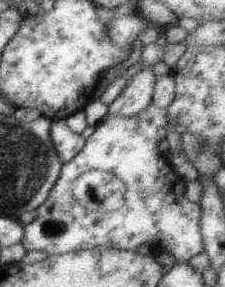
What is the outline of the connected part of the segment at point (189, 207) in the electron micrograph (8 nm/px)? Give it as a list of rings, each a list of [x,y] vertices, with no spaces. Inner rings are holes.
[[[152,102],[137,112],[135,116],[109,116],[107,115],[96,124],[95,131],[86,139],[86,144],[79,150],[79,154],[66,163],[62,163],[59,178],[55,186],[49,192],[47,200],[37,207],[37,216],[33,222],[24,225],[25,236],[22,243],[27,252],[41,250],[45,254],[65,254],[65,252],[77,252],[85,248],[117,248],[117,250],[136,251],[139,246],[159,246],[161,250],[167,250],[176,258],[177,263],[188,262],[190,258],[204,251],[201,206],[185,198],[187,180],[177,173],[170,162],[170,156],[159,152],[158,144],[167,136],[169,122],[168,111],[157,108]],[[90,170],[107,171],[119,180],[125,182],[125,202],[115,210],[109,210],[107,214],[91,212],[73,196],[74,181]]]

